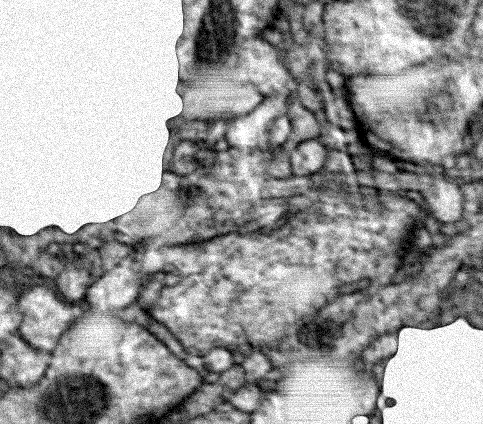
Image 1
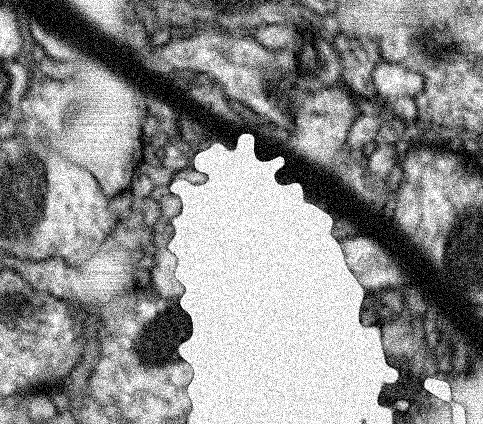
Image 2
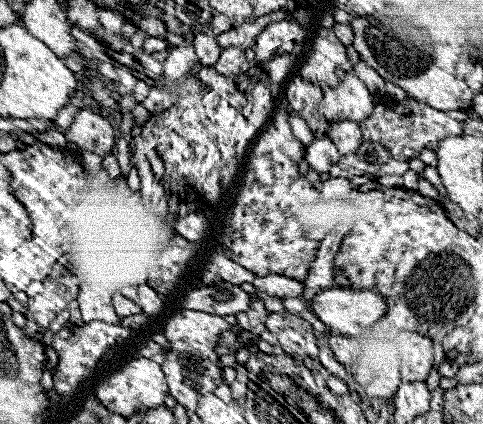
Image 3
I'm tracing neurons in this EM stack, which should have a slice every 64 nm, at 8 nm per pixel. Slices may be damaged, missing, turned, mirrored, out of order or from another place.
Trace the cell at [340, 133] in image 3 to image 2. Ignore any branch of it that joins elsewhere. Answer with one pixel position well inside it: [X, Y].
[404, 107]

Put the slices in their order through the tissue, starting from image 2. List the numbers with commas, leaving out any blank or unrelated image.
2, 1, 3

